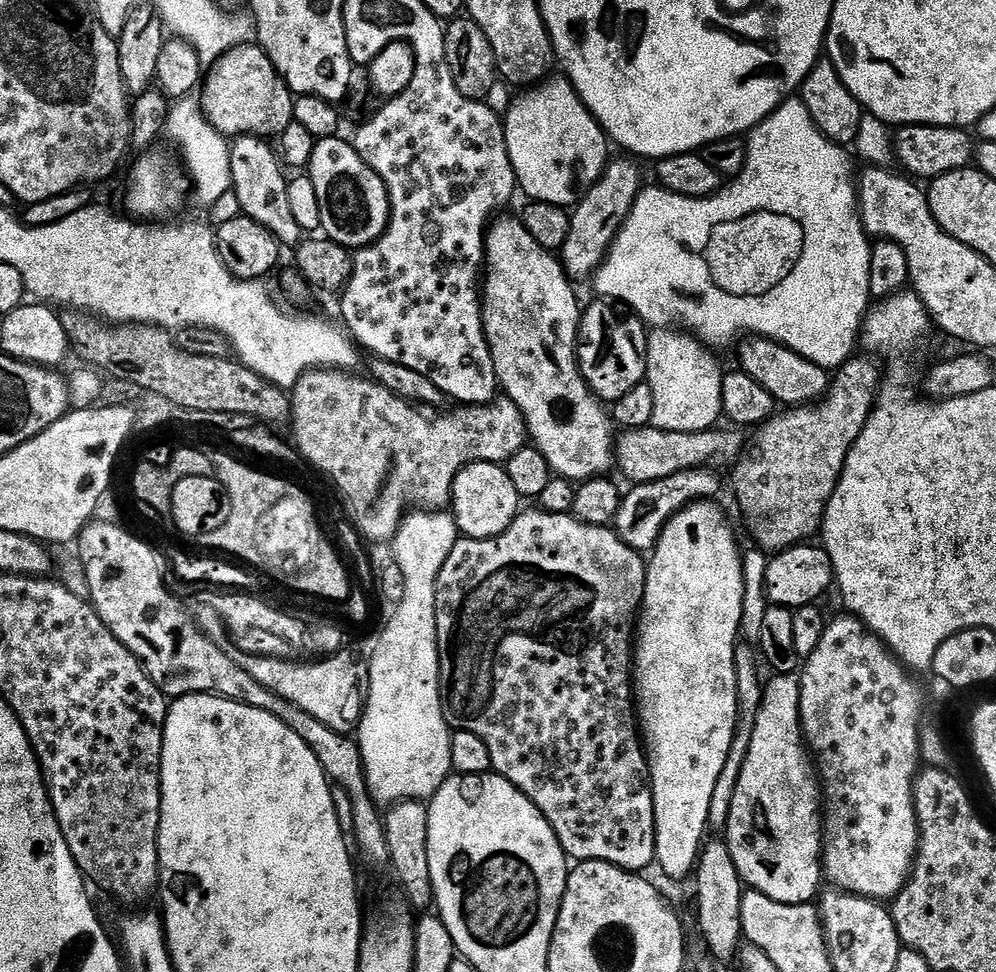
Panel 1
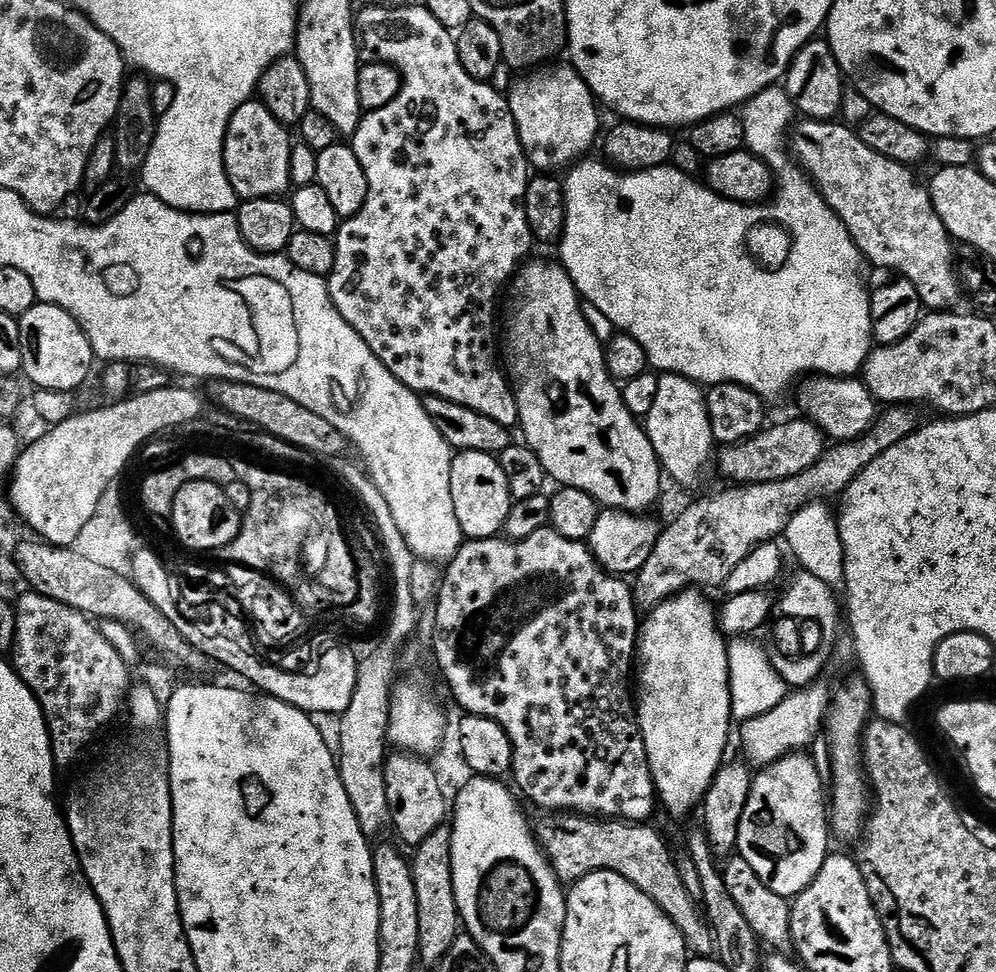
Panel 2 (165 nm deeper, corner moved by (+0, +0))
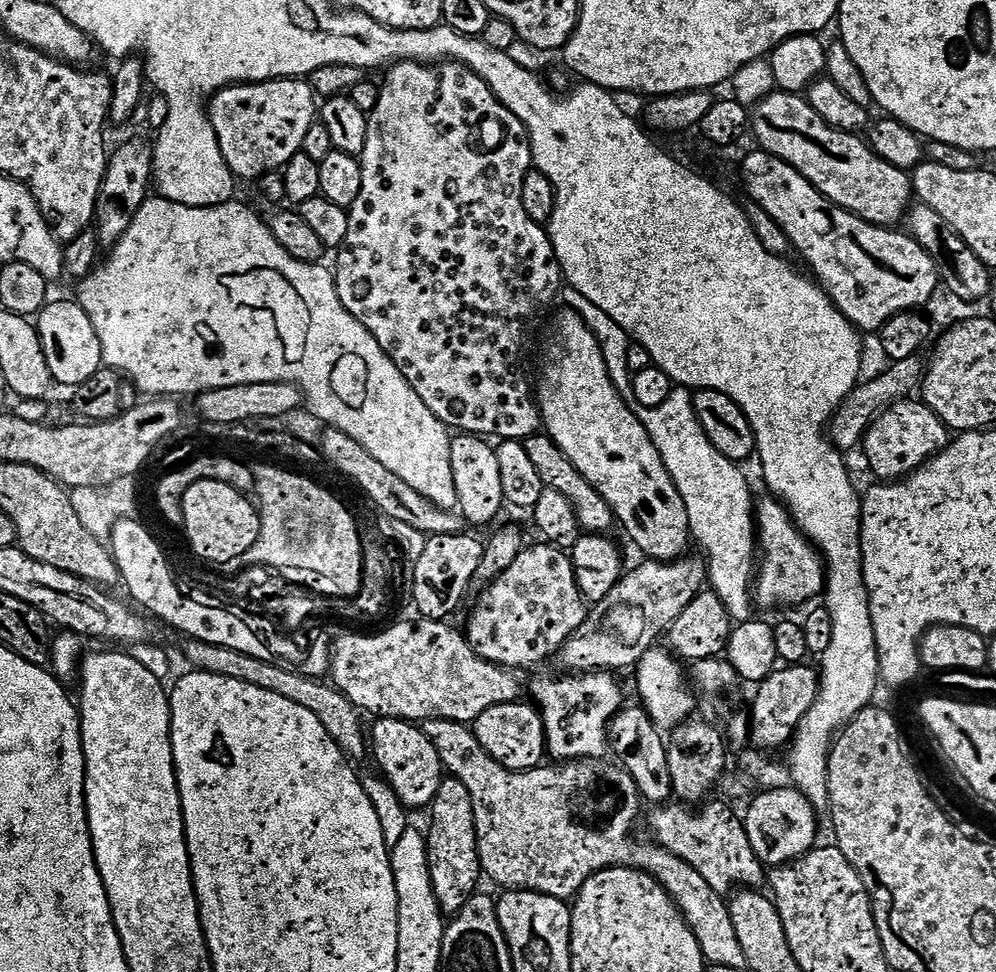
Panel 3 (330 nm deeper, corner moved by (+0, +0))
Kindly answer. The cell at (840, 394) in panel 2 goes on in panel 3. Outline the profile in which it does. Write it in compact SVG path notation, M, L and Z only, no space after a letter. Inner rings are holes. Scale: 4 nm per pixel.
M919 399L900 400L887 412L881 414L868 427L862 441L864 456L872 467L872 472L880 482L895 482L916 472L927 460L932 460L950 443L950 429L944 425L942 418L930 410Z

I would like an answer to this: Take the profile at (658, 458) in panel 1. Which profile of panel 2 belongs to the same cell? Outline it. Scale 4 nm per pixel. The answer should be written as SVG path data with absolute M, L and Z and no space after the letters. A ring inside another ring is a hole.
M799 419L776 424L773 428L772 425L765 427L763 432L759 432L751 440L721 447L718 452L721 474L733 485L747 486L794 478L810 470L810 466L814 466L814 462L822 458L826 447L826 433L820 425L812 423L811 420Z

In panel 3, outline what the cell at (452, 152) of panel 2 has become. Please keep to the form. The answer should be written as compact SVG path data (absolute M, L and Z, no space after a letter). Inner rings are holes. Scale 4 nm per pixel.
M402 60L391 65L387 72L388 81L383 81L378 106L367 113L368 137L358 157L362 169L362 190L354 206L348 209L350 230L346 230L344 245L335 253L338 298L351 316L358 318L358 322L370 330L378 346L382 346L394 366L398 366L402 378L406 378L414 394L426 402L430 414L437 416L445 428L481 438L497 436L495 439L500 442L523 442L526 437L537 435L542 428L534 384L524 373L524 343L528 340L532 323L555 302L562 285L560 263L547 227L534 222L534 218L526 214L526 206L522 206L522 182L534 168L528 128L494 95L483 78L462 64L444 62L436 67Z

